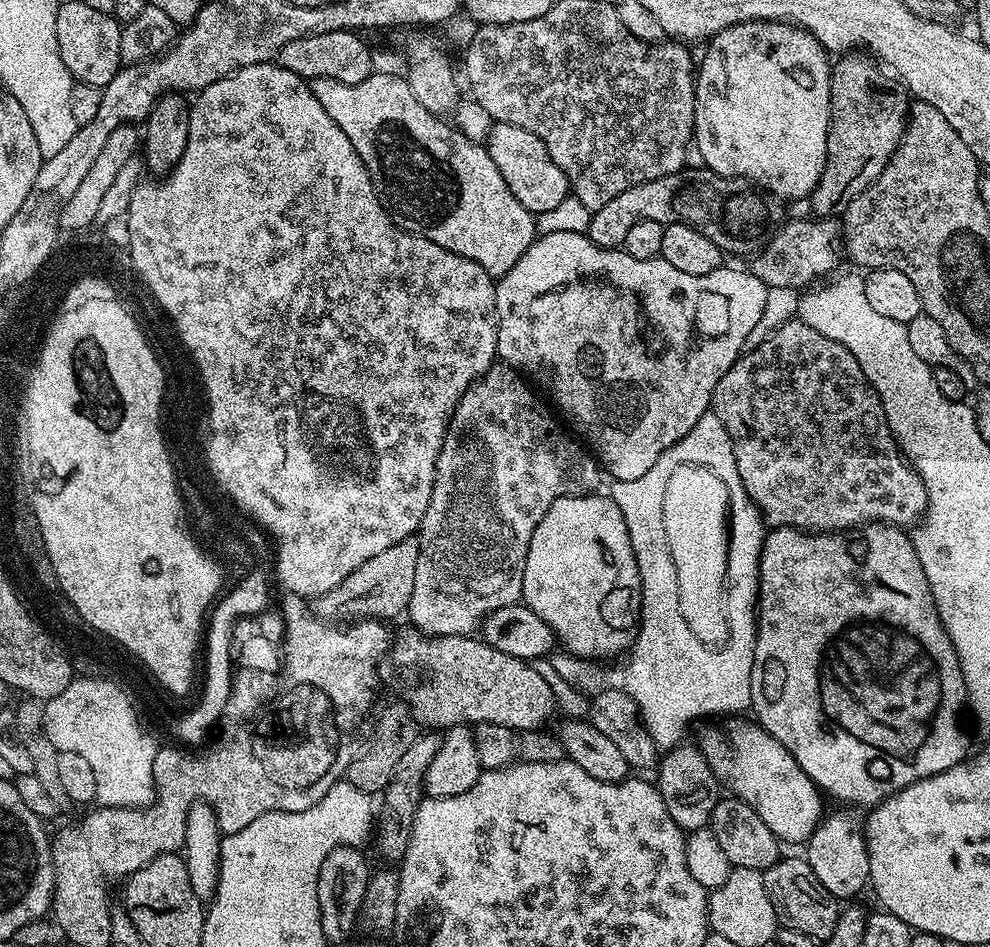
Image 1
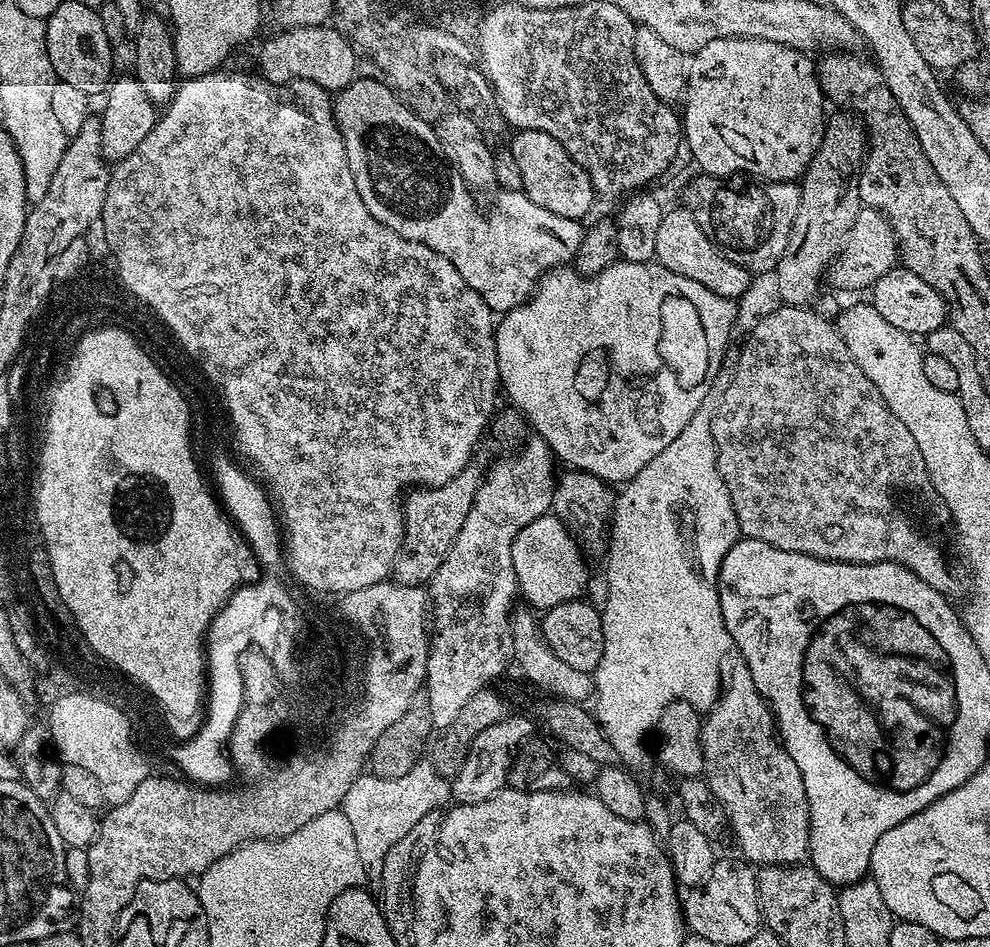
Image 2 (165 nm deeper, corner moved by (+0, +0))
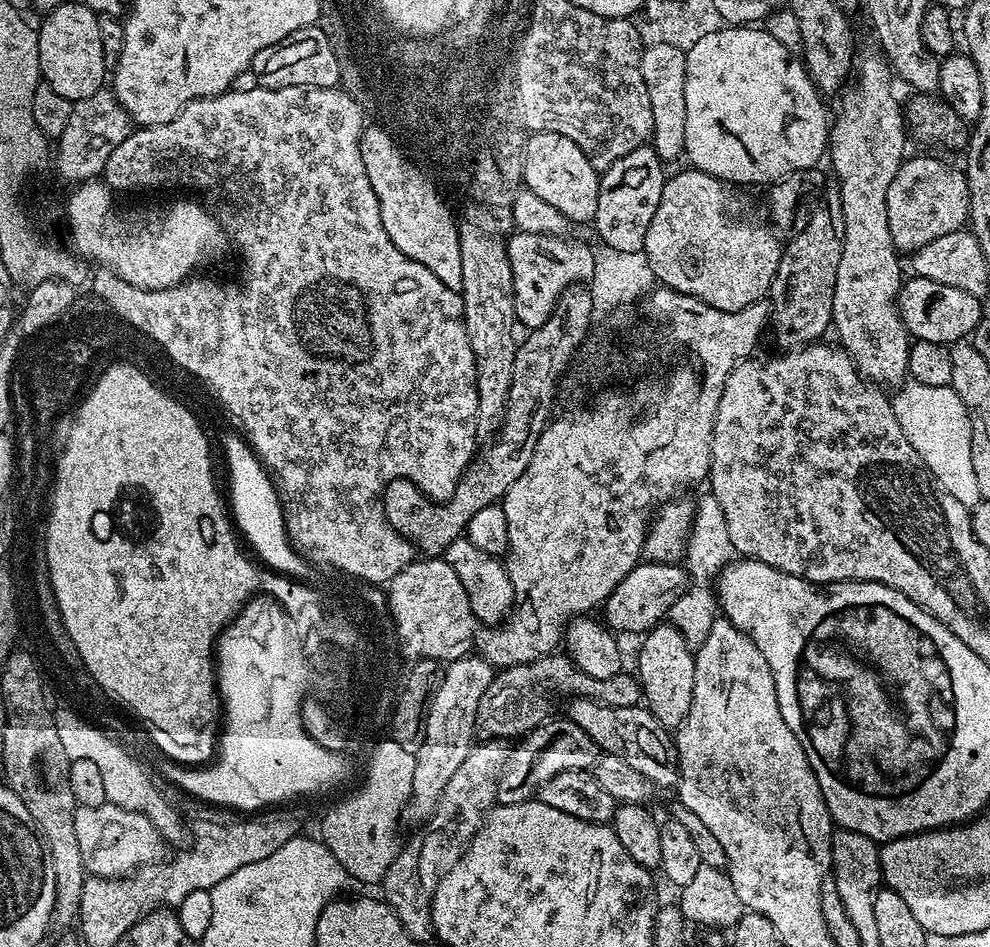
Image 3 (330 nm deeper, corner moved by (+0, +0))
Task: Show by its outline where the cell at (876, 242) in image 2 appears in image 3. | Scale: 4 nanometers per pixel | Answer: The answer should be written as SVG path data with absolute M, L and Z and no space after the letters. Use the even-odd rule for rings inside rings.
M912 156L905 159L904 165L890 182L890 193L892 193L892 221L893 240L897 251L911 254L927 242L945 234L959 231L969 219L969 190L968 181L963 171L958 172L954 165L939 160L936 156Z

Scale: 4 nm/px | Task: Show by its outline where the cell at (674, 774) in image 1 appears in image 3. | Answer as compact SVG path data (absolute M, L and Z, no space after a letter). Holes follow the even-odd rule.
M661 622L643 637L640 644L638 673L640 690L646 707L663 728L675 730L690 710L690 698L694 698L694 666L696 658L686 638L670 622Z

